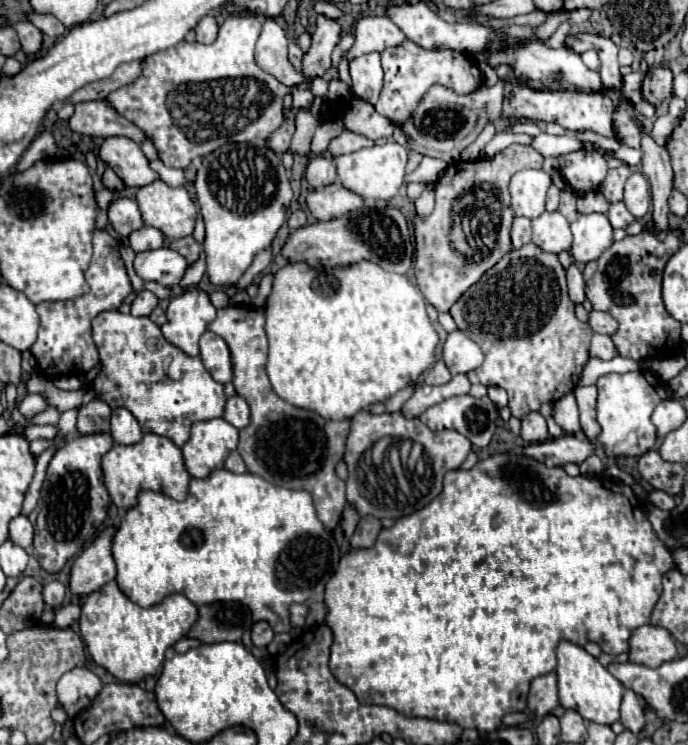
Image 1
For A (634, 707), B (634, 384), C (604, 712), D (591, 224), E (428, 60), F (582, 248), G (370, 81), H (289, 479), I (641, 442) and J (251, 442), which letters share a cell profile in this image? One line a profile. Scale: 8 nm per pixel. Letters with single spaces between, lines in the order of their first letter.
A
B I
C
D F
E
G
H J

